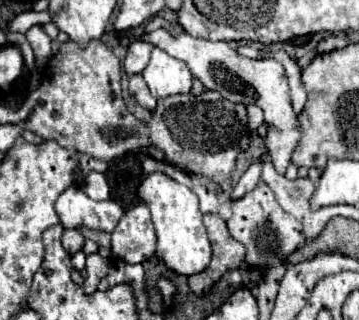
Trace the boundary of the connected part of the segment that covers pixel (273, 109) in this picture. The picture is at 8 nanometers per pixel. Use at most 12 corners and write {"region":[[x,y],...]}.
{"region":[[165,28],[137,36],[207,90],[265,114],[279,174],[301,140],[283,66]]}

